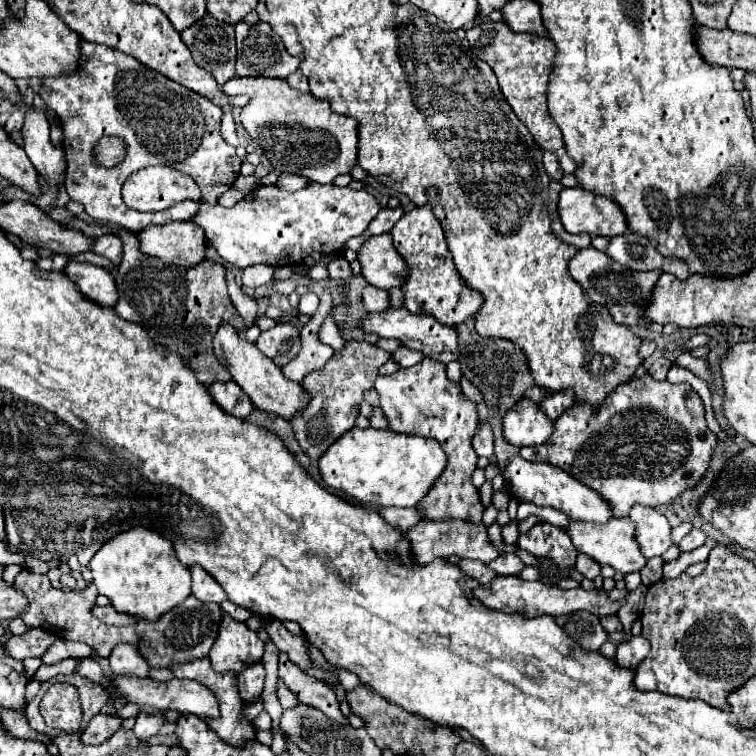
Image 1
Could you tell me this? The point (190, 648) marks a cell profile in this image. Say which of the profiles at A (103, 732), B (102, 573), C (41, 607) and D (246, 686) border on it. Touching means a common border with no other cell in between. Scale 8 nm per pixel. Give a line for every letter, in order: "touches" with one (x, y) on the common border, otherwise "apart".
A: apart
B: touches (167, 611)
C: touches (135, 634)
D: apart

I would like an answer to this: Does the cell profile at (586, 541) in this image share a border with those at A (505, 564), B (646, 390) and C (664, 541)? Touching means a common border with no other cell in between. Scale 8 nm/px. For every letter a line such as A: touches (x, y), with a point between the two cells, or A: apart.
A: apart
B: touches (620, 517)
C: touches (636, 540)

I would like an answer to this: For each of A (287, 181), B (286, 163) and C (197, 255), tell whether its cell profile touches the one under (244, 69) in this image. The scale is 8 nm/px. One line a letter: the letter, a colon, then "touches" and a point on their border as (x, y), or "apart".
A: apart
B: touches (260, 76)
C: apart

